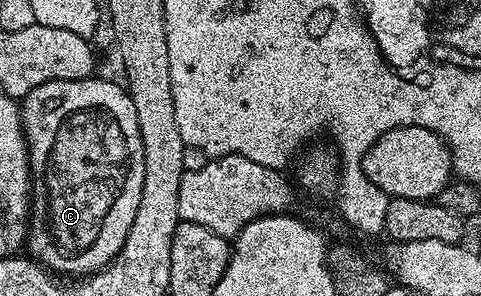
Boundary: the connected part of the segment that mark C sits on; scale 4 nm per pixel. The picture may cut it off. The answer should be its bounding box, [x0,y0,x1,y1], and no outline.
[20,78,144,278]

